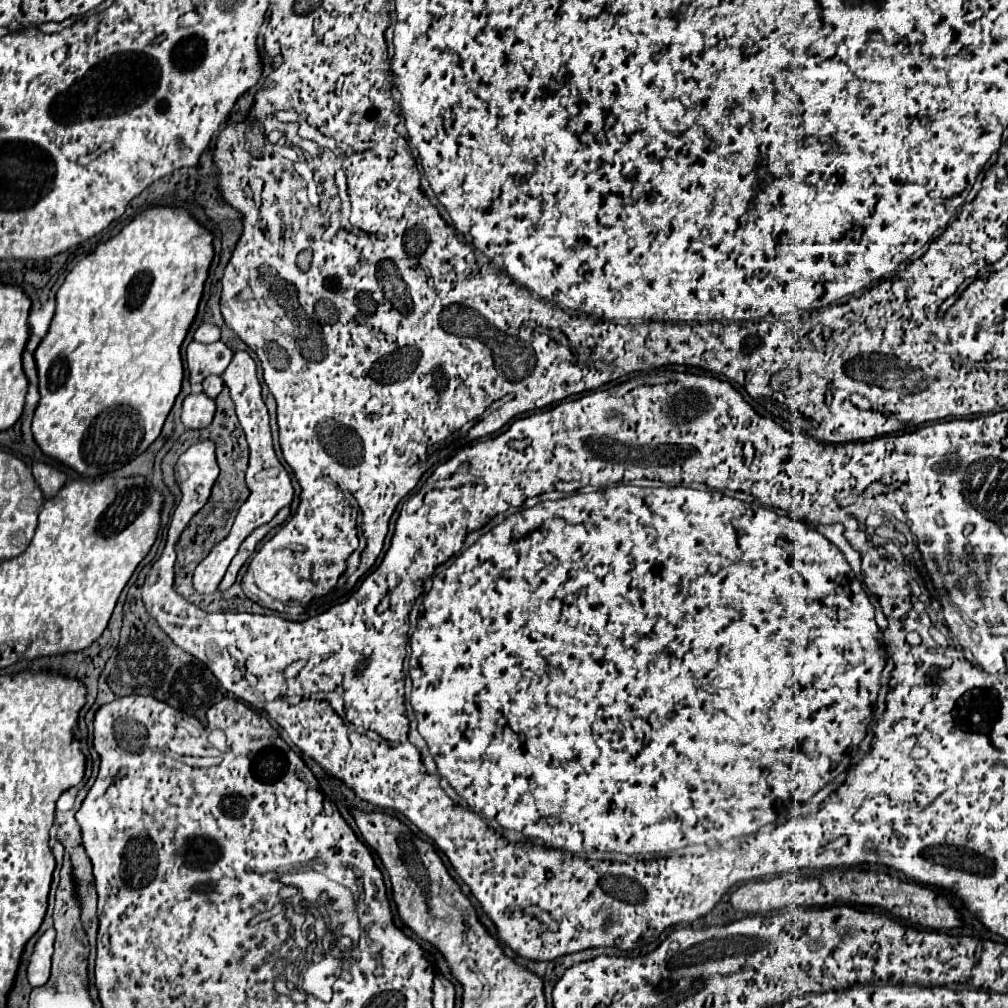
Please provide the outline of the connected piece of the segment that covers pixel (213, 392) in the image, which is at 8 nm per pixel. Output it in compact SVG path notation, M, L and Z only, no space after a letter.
M209 375L205 381L203 381L203 391L209 395L209 397L217 397L223 389L223 379L219 375Z

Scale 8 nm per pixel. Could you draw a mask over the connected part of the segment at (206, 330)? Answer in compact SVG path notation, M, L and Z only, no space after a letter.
M203 323L195 331L195 341L199 341L199 343L215 343L215 341L219 341L219 337L221 337L221 329L211 323Z

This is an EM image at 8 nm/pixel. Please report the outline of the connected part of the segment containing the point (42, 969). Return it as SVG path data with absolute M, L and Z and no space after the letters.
M47 929L35 943L33 955L29 957L29 965L27 965L27 979L31 987L37 987L49 979L53 941L55 941L55 929Z

